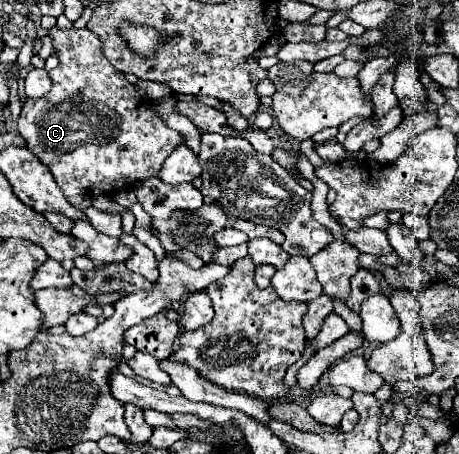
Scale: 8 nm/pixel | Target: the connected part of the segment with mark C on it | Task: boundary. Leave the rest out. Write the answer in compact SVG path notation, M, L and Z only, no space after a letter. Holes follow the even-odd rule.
M57 26L49 28L47 34L53 40L53 50L59 56L59 66L49 72L53 88L39 100L27 100L17 118L17 130L27 140L27 148L49 168L53 178L65 196L85 196L93 198L107 194L123 186L135 186L137 182L157 176L163 160L175 150L177 144L183 144L183 136L177 130L171 130L165 122L159 120L155 104L139 96L133 84L115 70L101 52L101 42L87 28L81 30L61 30ZM101 122L115 122L113 128L101 128Z

